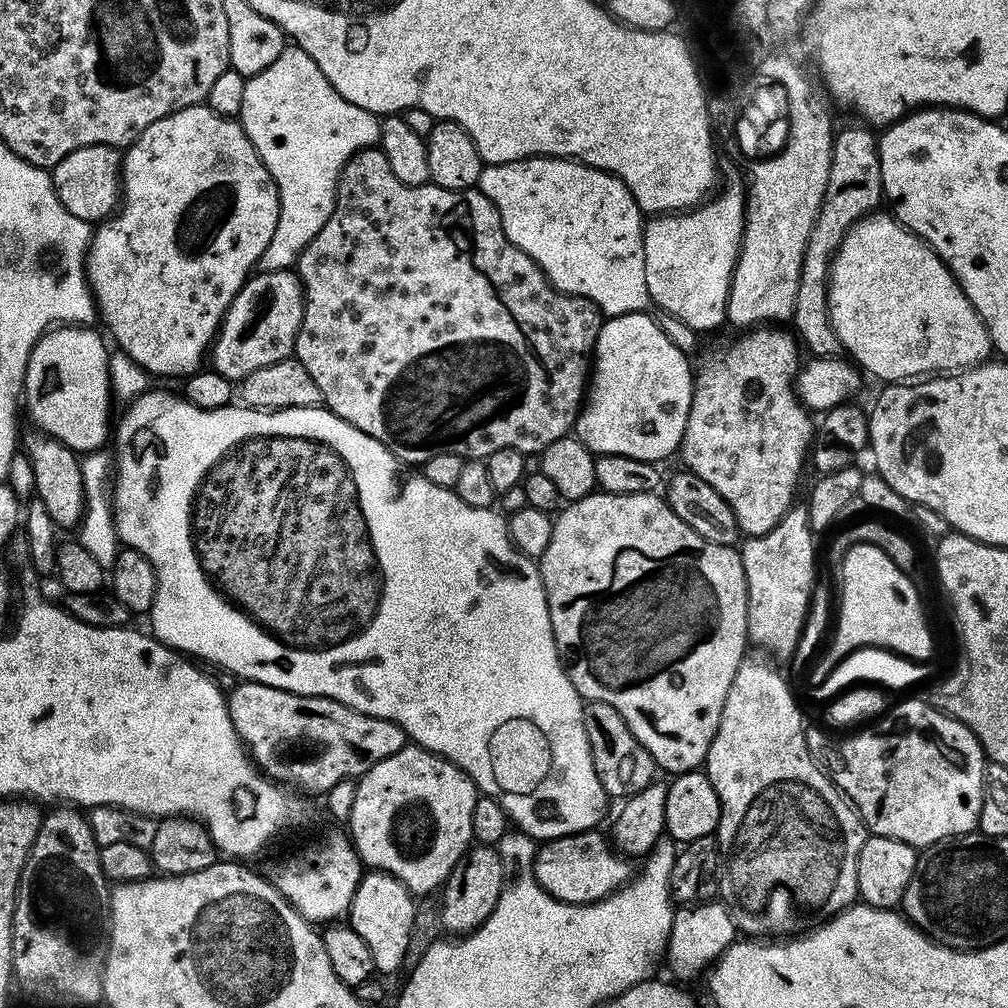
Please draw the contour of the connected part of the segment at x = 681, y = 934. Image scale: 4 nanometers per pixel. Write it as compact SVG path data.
M715 899L677 907L672 914L672 929L668 935L666 960L680 976L696 976L711 969L724 951L738 939L734 918L723 902Z

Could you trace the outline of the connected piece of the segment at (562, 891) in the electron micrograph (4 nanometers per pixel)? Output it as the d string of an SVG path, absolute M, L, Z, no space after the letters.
M600 830L575 832L543 841L536 849L534 878L546 894L567 904L593 904L624 887L634 875L629 857L616 851Z

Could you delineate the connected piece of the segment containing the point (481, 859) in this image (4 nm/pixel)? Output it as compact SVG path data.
M486 844L469 847L442 885L444 897L439 897L438 903L443 931L448 934L475 932L498 906L505 879L502 858L496 853L495 847Z

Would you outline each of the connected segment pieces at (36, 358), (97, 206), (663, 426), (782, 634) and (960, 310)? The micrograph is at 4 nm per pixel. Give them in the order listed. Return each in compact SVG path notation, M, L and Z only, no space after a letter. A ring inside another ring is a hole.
M61 325L45 332L27 363L22 404L37 431L63 442L77 454L99 451L112 432L109 362L105 337L85 325Z
M82 146L82 150L74 150L74 154L66 154L62 162L50 169L52 189L58 194L62 206L74 214L74 218L82 218L89 222L108 219L116 211L122 200L120 186L120 165L122 156L110 146Z
M631 312L621 316L609 316L600 325L600 333L594 349L594 363L590 368L590 383L586 388L586 399L583 401L580 415L574 425L575 435L593 454L622 454L639 460L661 462L660 460L666 459L671 452L673 455L679 449L680 439L686 430L686 418L690 414L694 368L693 365L688 365L691 364L689 357L684 356L682 350L678 350L678 346L674 346L674 342L670 342L670 338L666 338L666 334L660 329L659 323L655 319L651 320L650 317L651 315L648 312Z
M796 502L770 531L761 536L747 537L739 545L742 570L746 574L748 638L753 645L765 648L769 652L769 657L777 656L780 660L788 660L800 644L800 635L804 632L804 619L808 616L808 603L812 600L812 583L816 580L816 544L812 539L814 533L808 522L807 503Z
M877 210L863 216L842 238L840 248L832 257L832 270L828 274L828 313L830 314L830 322L834 326L834 334L838 334L840 339L841 349L867 375L869 372L870 375L884 380L880 382L912 382L917 378L927 377L929 374L955 374L965 368L985 363L991 357L988 355L993 355L994 352L992 339L982 322L982 318L974 310L970 298L966 298L962 286L956 281L952 271L940 261L940 256L929 244L925 244L909 228L905 228L903 224L896 221L895 216L884 210Z

